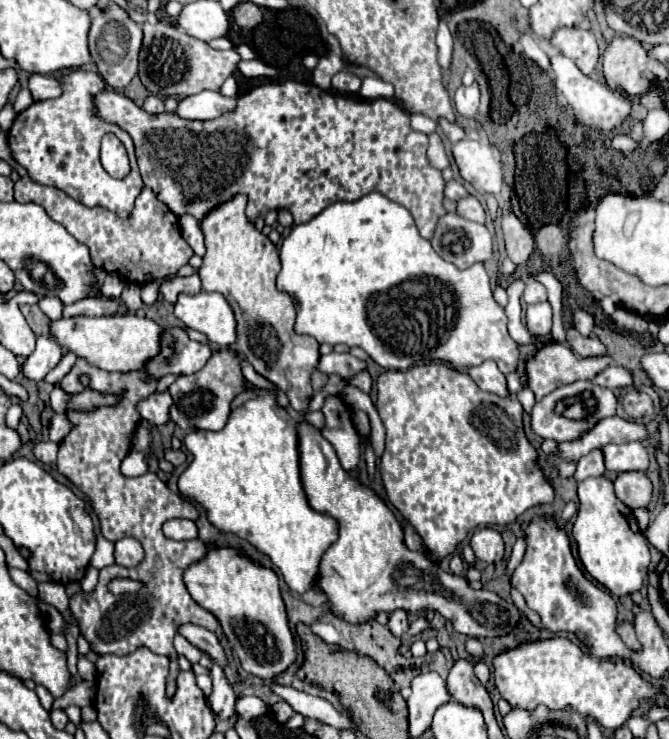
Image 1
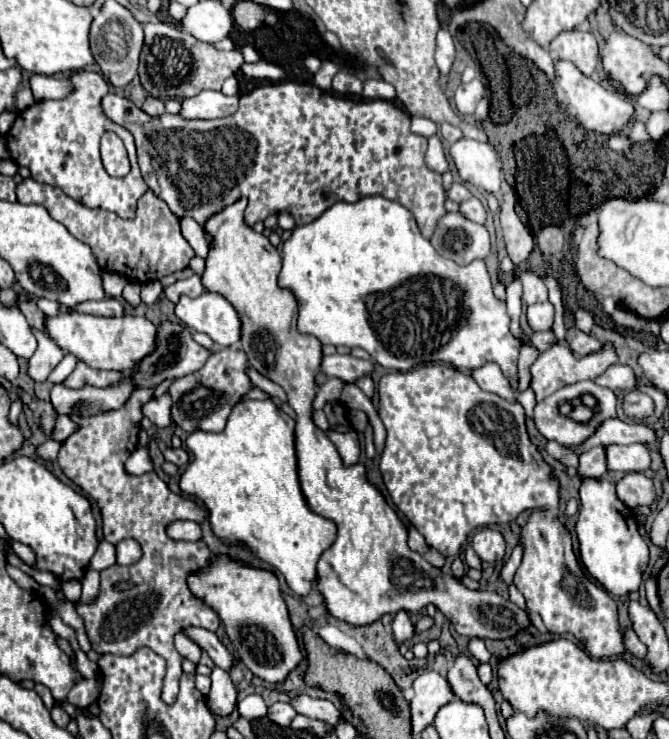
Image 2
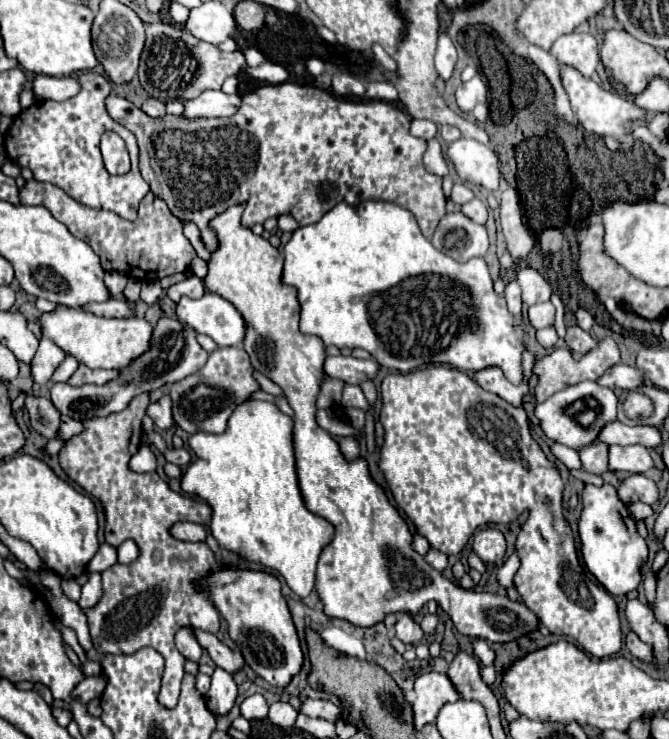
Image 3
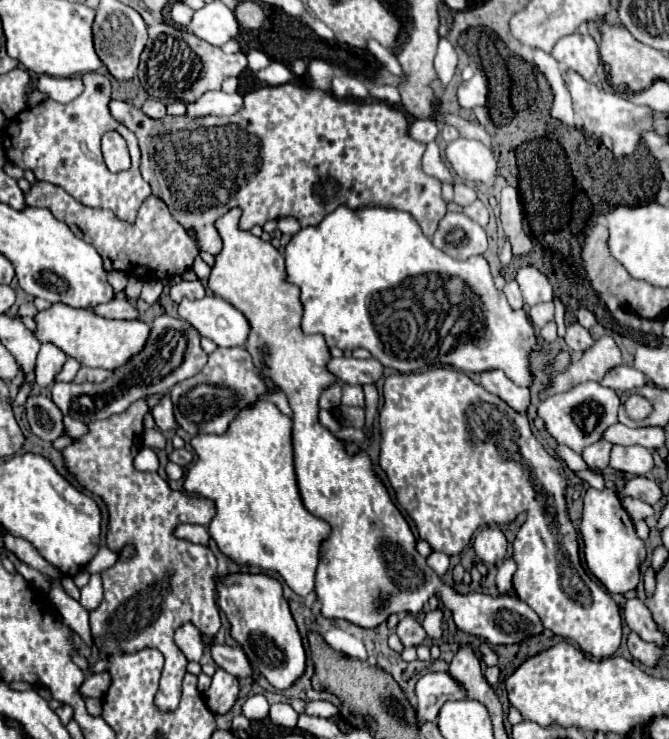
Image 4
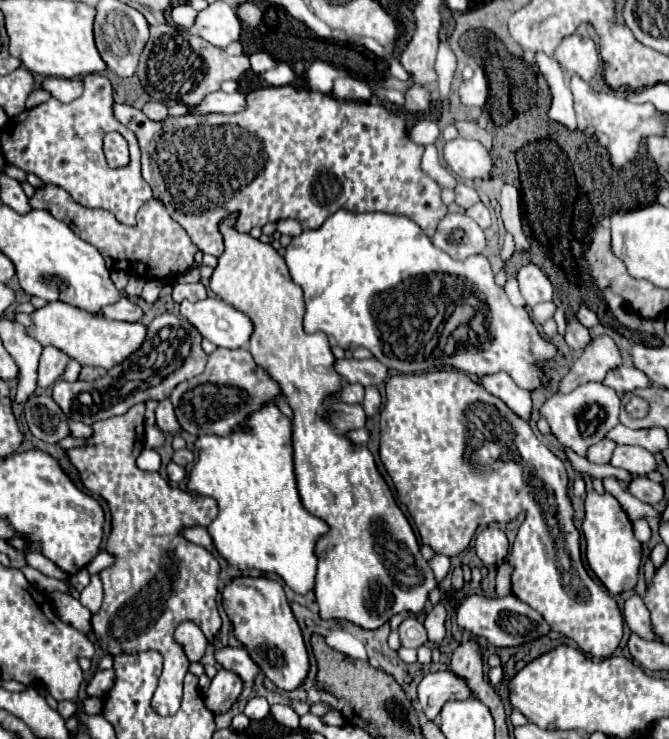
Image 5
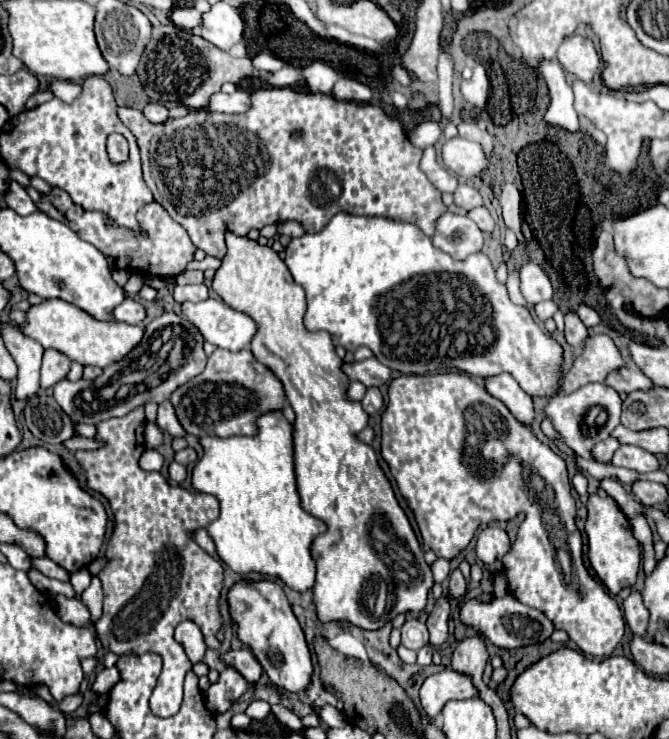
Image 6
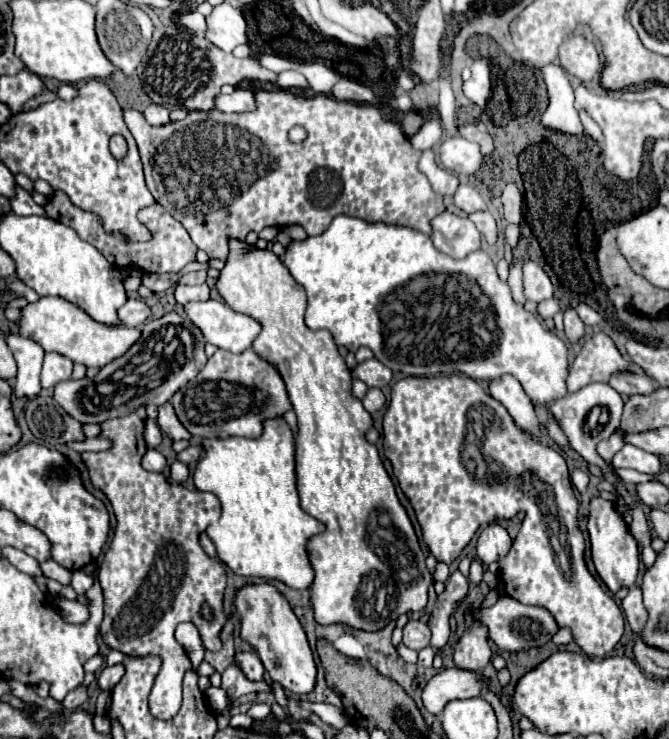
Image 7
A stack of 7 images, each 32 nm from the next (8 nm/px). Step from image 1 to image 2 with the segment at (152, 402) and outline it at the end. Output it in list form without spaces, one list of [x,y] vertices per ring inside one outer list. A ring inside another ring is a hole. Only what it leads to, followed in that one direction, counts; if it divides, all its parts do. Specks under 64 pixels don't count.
[[[164,394],[156,400],[150,400],[144,406],[144,416],[148,416],[158,428],[166,428],[166,426],[172,424],[170,406],[172,406],[172,398],[170,398],[170,394]]]

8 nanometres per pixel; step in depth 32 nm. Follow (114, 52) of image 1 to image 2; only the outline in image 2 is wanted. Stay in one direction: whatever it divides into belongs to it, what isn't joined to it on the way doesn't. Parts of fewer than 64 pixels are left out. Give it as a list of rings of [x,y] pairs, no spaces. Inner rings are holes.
[[[110,2],[104,8],[100,8],[100,14],[92,22],[90,44],[92,44],[92,54],[94,54],[96,62],[100,64],[104,78],[112,86],[130,84],[130,80],[136,76],[138,58],[140,58],[140,50],[142,50],[142,44],[144,44],[142,24],[134,18],[134,14],[128,12],[118,2]]]

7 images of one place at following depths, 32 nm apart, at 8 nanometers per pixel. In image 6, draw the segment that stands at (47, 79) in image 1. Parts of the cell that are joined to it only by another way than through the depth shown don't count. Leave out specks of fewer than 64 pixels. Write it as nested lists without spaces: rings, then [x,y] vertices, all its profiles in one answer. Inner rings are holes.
[[[54,80],[54,82],[52,82],[52,92],[54,92],[56,98],[60,98],[60,100],[64,100],[64,102],[72,102],[76,96],[80,96],[80,84]]]

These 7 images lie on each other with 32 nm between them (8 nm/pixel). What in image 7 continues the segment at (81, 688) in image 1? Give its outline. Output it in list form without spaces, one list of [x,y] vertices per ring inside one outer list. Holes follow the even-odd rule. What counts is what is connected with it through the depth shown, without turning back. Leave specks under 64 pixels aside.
[[[116,664],[116,666],[106,666],[100,674],[98,674],[98,684],[102,690],[112,690],[120,678],[124,676],[124,664]]]

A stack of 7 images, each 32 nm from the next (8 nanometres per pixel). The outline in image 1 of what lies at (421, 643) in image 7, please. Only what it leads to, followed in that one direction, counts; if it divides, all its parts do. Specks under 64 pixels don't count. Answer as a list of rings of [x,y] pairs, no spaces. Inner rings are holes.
[[[404,610],[392,612],[388,626],[390,626],[390,632],[392,632],[396,638],[406,636],[406,632],[408,632],[408,614],[406,614]]]

